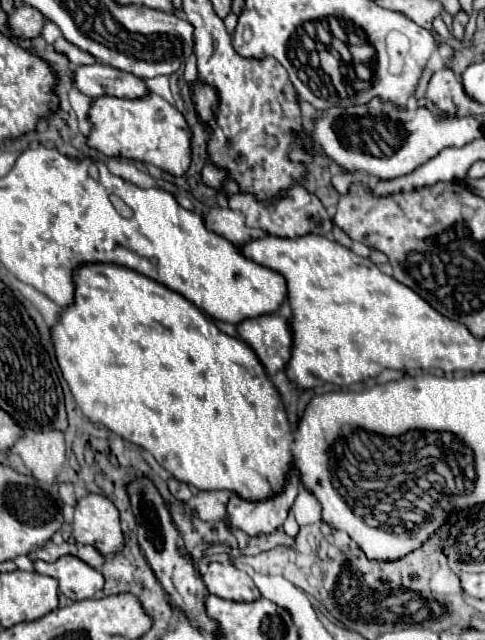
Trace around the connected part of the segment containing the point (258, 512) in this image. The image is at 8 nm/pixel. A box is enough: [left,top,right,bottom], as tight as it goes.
[227,466,299,536]

